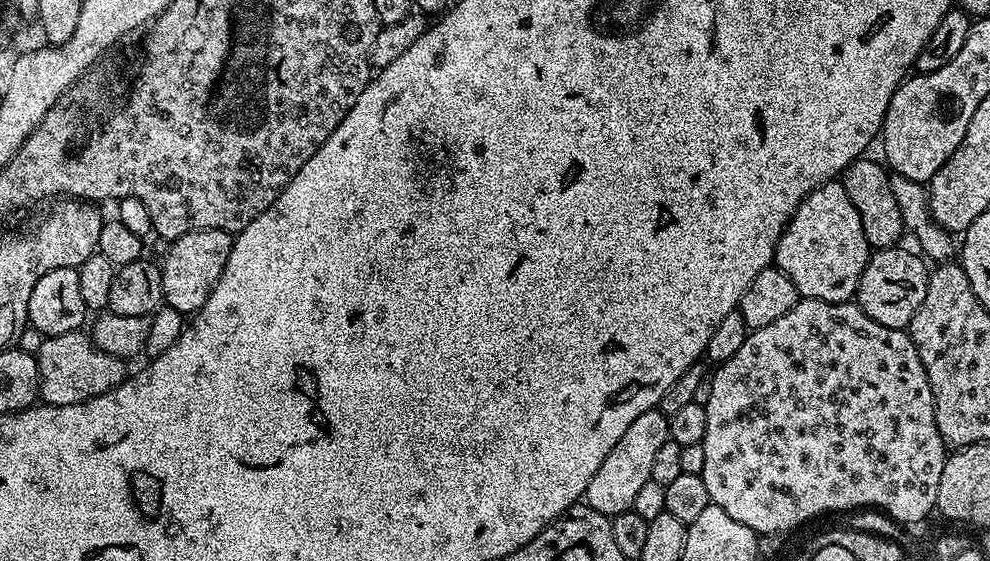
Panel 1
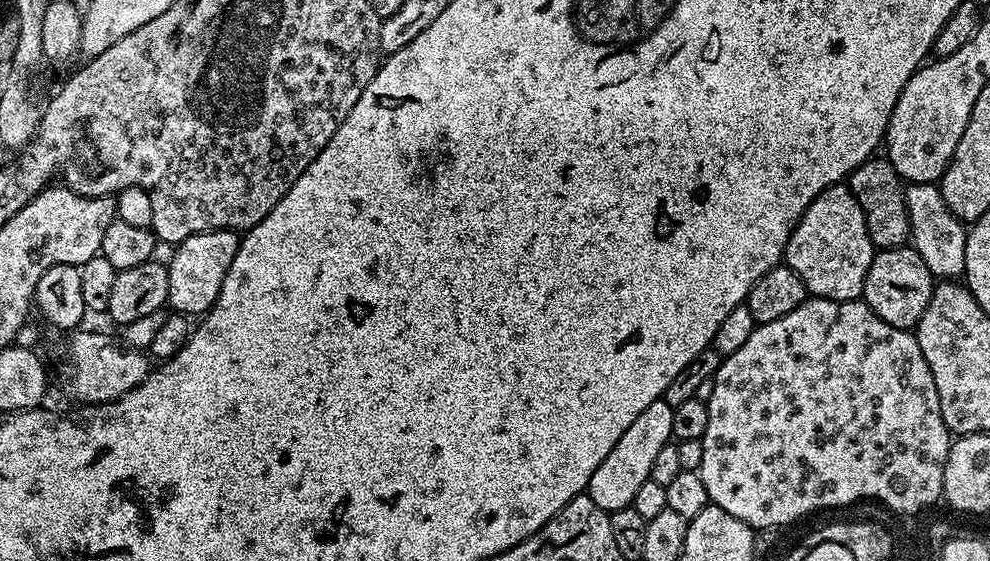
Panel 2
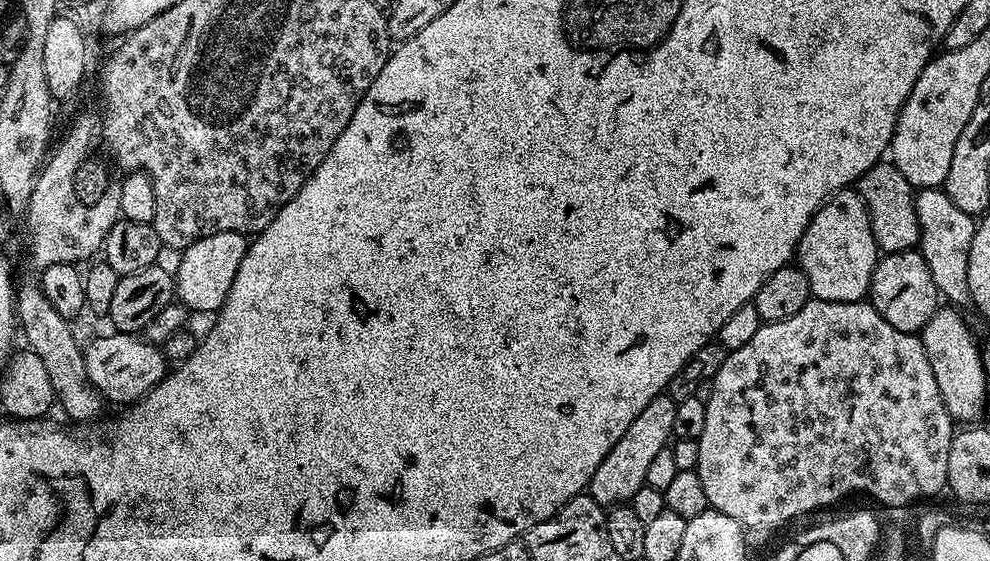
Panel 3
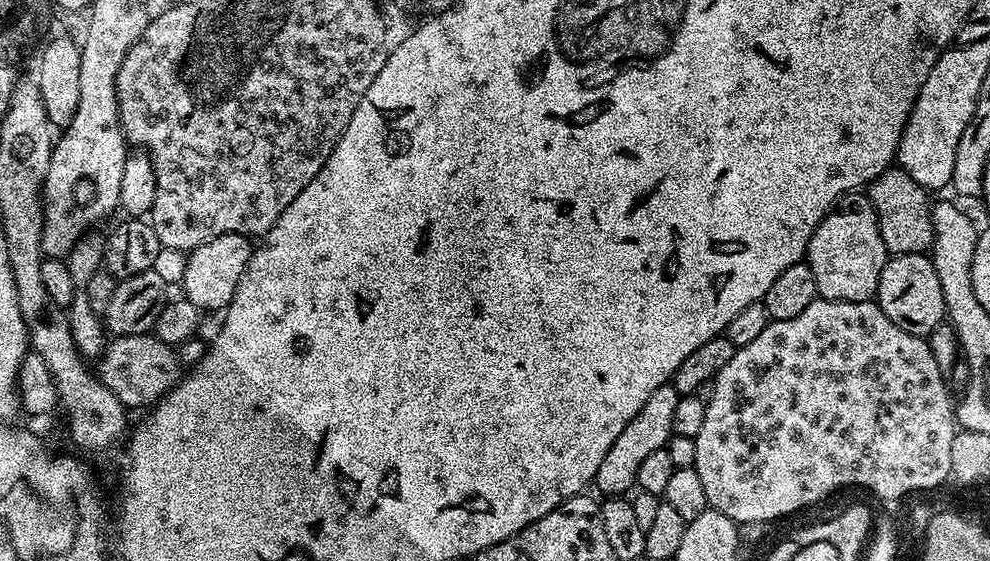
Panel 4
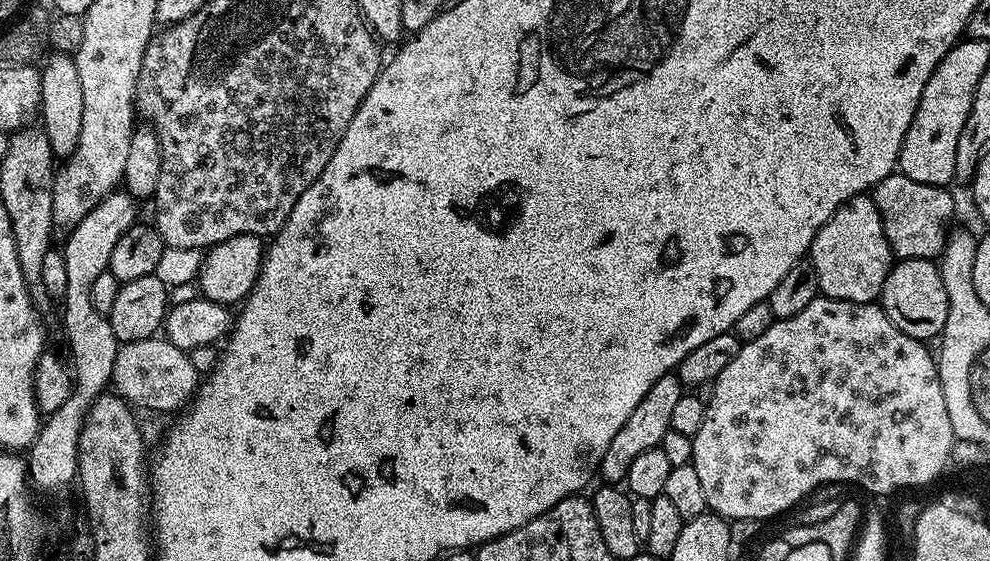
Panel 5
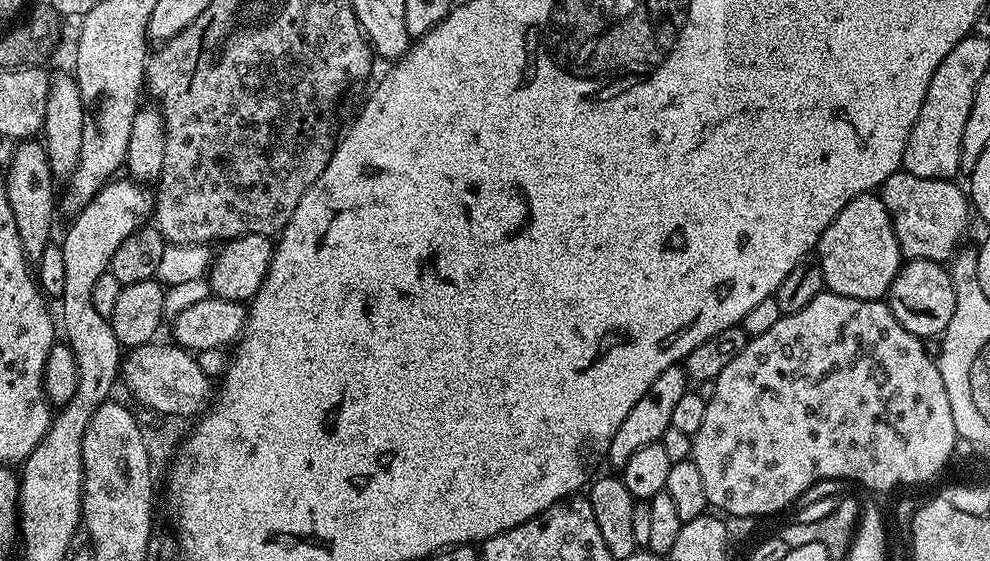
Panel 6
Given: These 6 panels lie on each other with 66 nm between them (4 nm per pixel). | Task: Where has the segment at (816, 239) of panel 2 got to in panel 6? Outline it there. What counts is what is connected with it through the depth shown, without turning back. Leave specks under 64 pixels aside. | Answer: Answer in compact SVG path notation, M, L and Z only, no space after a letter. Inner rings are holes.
M864 192L858 198L846 202L846 206L842 206L834 222L830 222L830 226L826 226L826 230L820 235L820 241L816 243L814 249L814 256L822 270L824 287L827 291L846 298L884 300L894 278L900 273L902 257L894 228L890 222L890 214L886 214L886 206L880 201L879 195Z

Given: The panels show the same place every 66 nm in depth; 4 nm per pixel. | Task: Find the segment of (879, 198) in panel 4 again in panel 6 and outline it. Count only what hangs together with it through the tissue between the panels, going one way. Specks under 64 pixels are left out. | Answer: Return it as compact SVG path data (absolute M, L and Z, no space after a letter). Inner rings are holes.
M903 170L890 174L886 182L878 189L880 201L886 206L886 214L890 214L890 222L898 240L901 257L905 261L932 260L935 264L951 261L961 247L960 239L968 228L968 212L970 216L970 200L962 189L952 180L940 180L934 176L918 178Z

